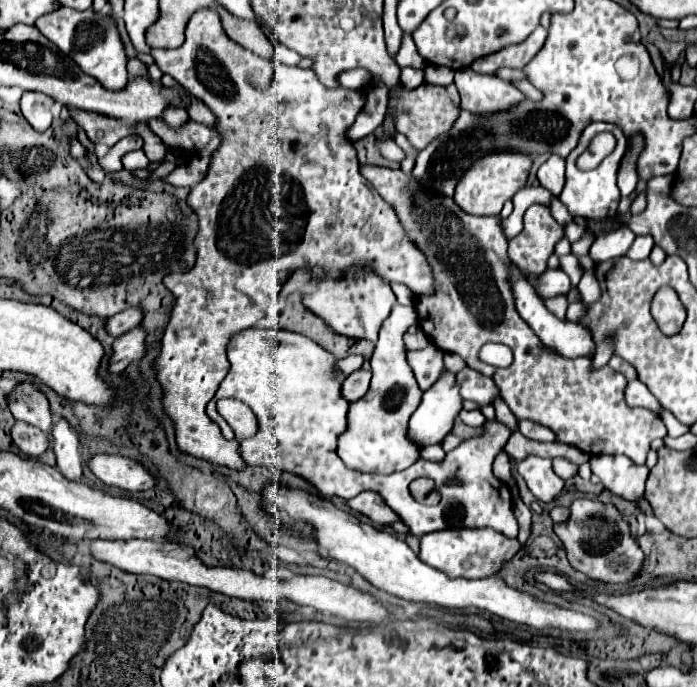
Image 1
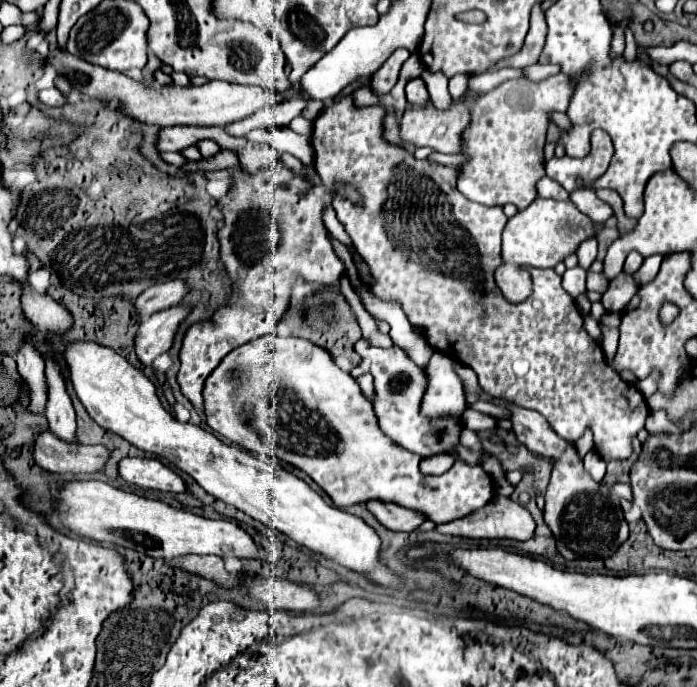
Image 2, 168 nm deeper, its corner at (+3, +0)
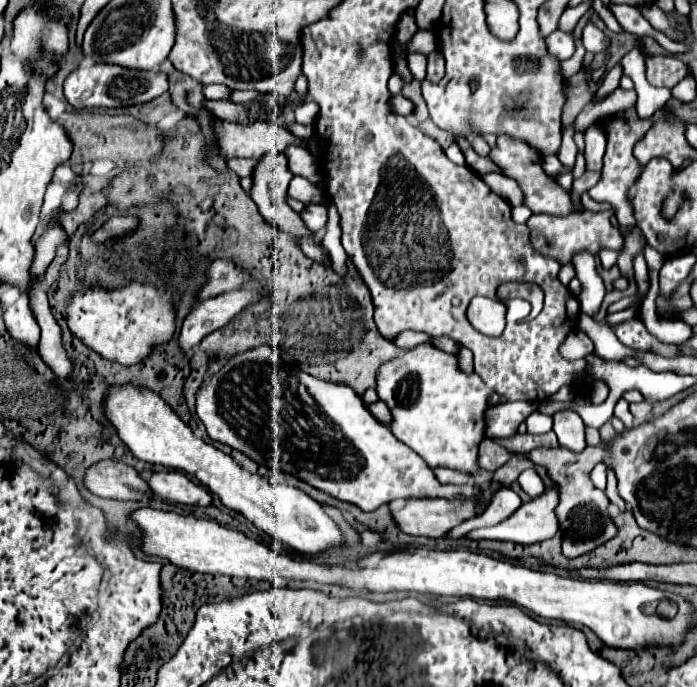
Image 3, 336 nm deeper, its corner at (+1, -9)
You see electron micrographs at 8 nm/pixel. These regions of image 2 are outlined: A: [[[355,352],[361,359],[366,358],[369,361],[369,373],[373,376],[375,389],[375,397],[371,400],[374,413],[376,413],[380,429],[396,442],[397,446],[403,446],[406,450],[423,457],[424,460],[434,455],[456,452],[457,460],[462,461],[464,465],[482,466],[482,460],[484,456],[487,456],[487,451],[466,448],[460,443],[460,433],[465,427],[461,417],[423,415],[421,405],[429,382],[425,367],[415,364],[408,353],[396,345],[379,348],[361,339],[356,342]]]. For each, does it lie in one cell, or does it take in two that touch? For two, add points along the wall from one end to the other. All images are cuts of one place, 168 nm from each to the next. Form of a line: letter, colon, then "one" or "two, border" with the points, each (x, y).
A: one

